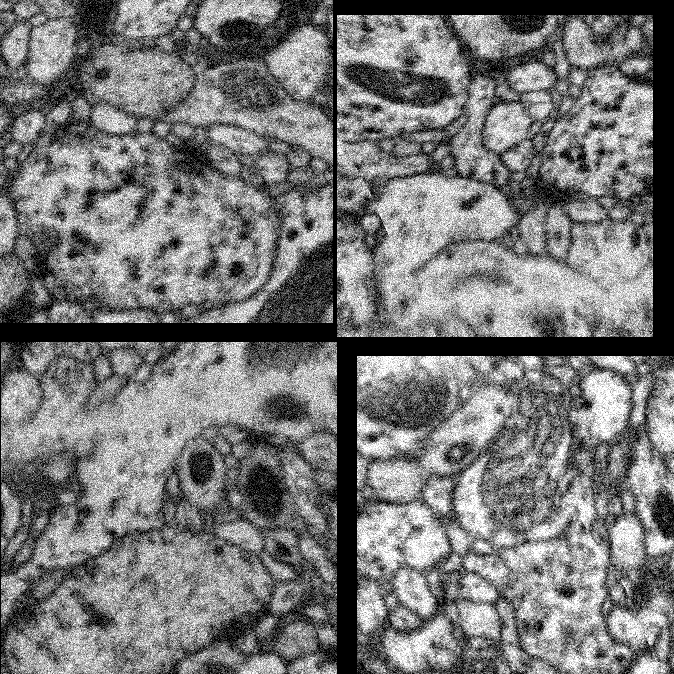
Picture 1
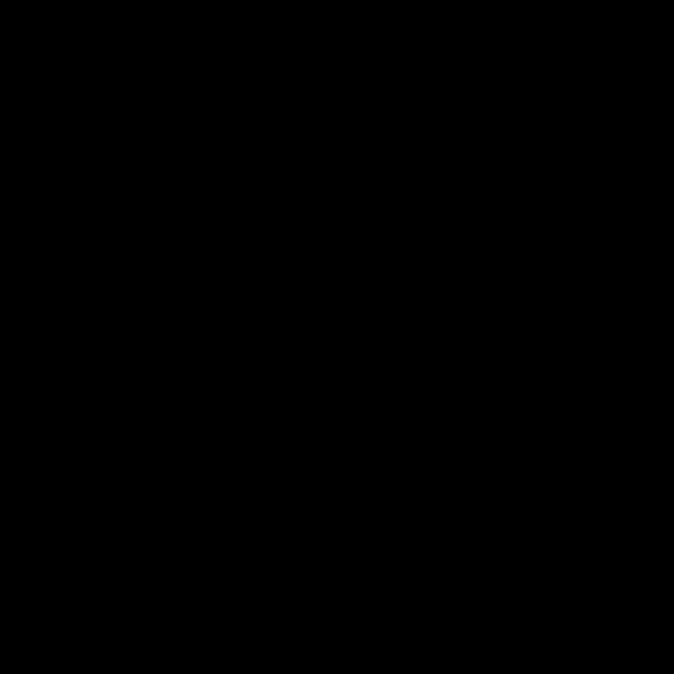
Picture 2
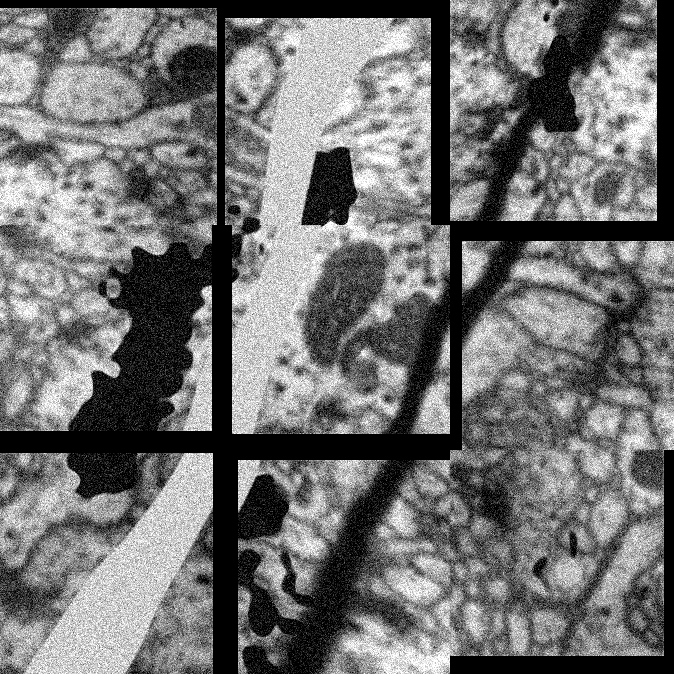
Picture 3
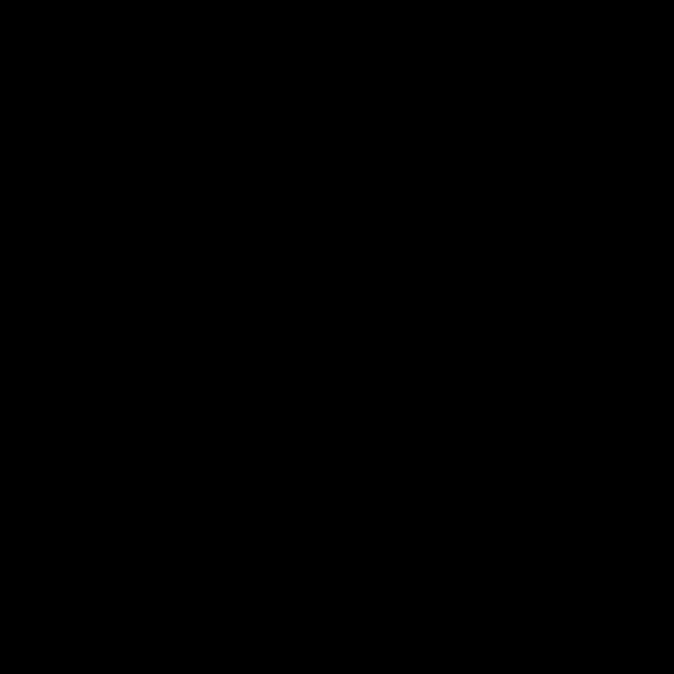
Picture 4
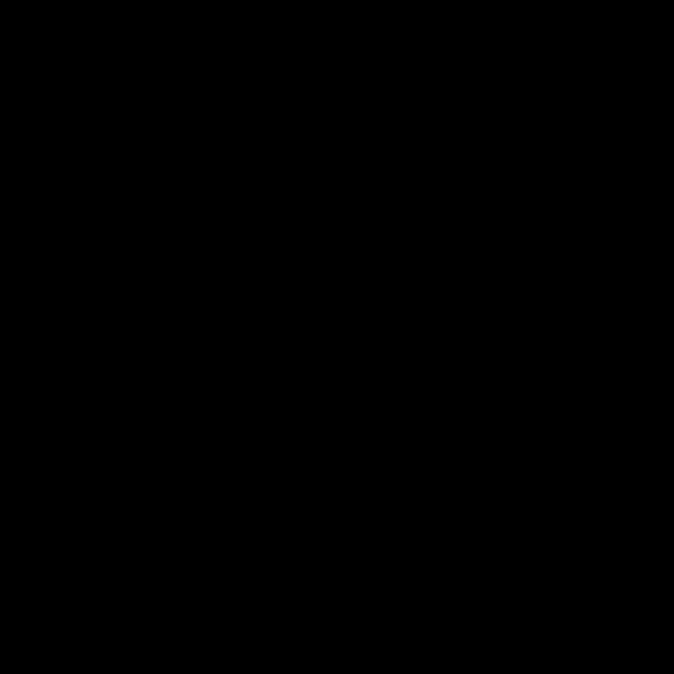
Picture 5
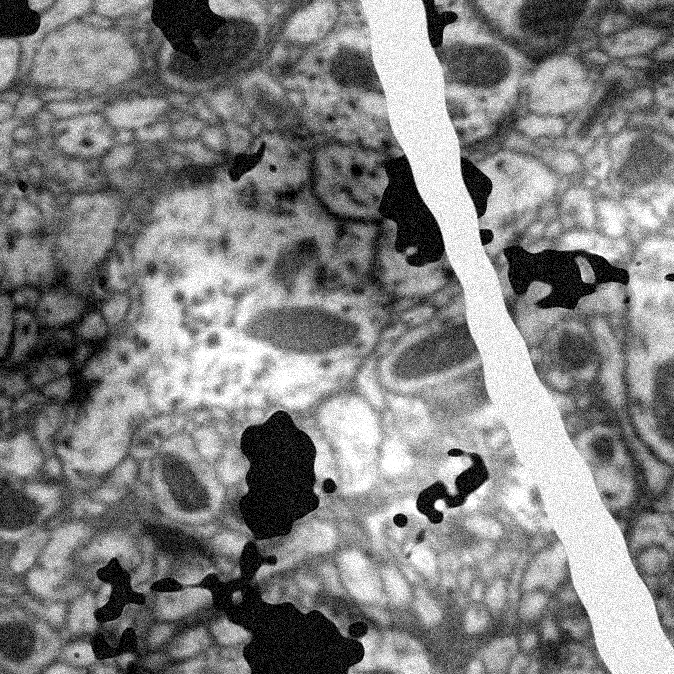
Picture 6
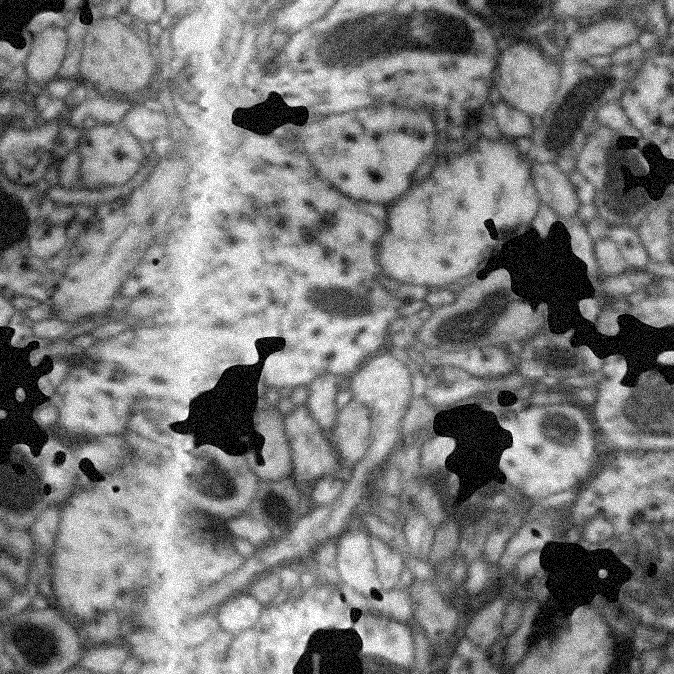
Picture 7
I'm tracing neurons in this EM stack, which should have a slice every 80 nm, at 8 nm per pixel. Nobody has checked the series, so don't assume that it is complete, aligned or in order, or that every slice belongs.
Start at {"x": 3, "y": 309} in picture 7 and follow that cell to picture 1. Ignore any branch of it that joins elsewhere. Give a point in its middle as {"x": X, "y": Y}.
{"x": 20, "y": 394}

